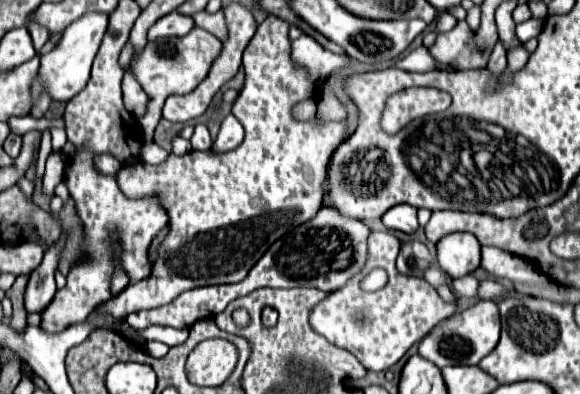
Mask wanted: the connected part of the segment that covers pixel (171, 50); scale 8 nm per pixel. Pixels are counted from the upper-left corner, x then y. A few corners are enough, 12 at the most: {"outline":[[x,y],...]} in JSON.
{"outline":[[199,27],[147,41],[129,71],[149,95],[139,119],[153,141],[169,95],[205,79],[221,41]]}

